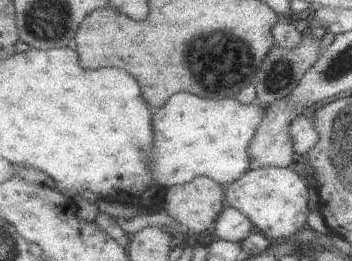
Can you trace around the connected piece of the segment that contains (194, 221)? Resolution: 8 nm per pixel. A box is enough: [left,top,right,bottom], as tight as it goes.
[163,177,227,234]

